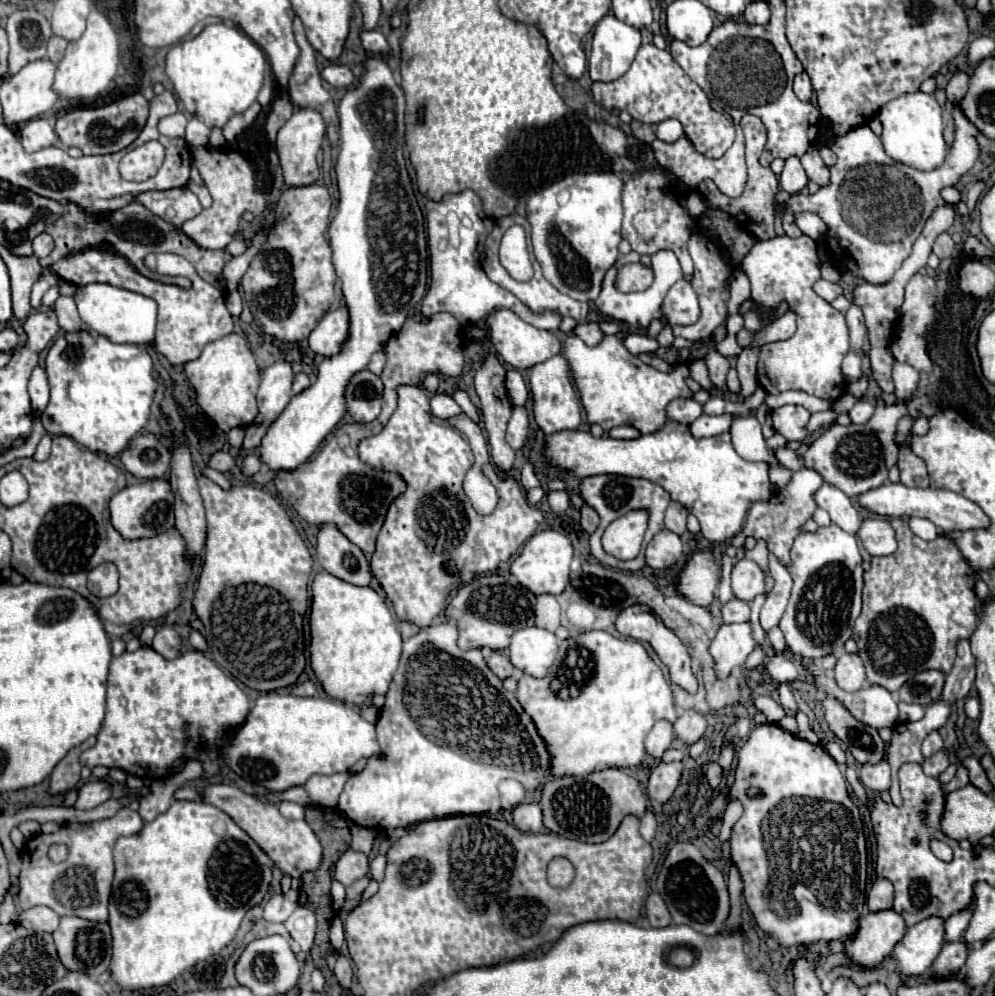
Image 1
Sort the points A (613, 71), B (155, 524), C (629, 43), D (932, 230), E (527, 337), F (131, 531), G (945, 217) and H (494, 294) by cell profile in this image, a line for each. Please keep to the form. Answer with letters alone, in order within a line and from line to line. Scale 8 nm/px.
A C
B F
D G
E
H

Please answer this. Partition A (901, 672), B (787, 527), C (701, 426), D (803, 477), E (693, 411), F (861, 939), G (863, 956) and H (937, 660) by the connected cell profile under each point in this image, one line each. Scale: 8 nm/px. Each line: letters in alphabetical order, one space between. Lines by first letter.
A H
B D
C
E
F G

